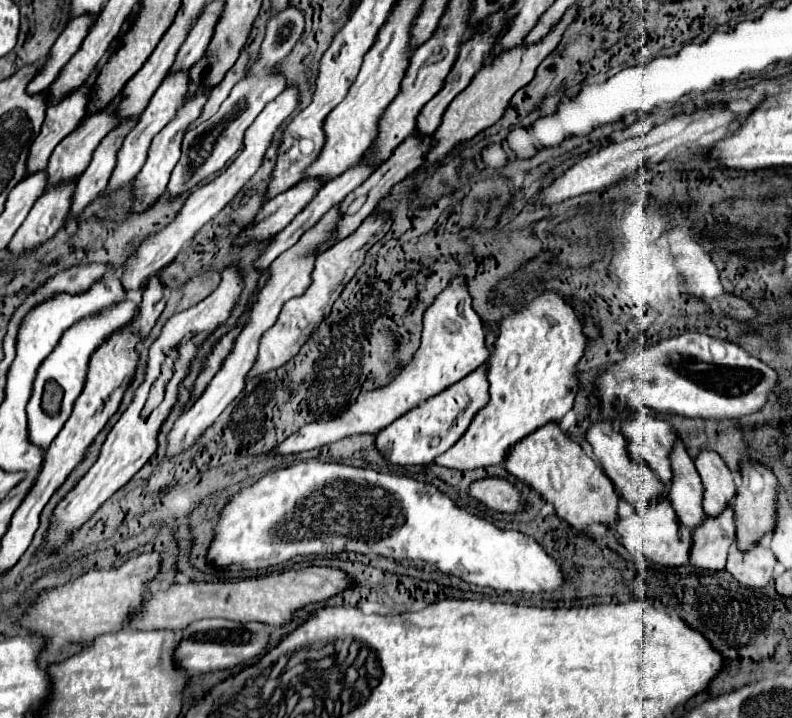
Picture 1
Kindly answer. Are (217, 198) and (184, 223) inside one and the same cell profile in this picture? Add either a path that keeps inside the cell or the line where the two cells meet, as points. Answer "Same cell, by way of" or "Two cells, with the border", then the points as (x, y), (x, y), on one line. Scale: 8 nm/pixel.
Same cell, by way of (208, 203)

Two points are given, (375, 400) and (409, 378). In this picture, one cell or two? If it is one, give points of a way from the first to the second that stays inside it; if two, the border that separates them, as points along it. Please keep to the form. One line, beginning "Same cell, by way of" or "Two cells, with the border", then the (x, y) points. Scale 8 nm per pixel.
Same cell, by way of (392, 390)

